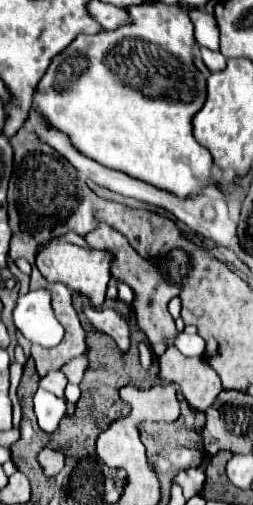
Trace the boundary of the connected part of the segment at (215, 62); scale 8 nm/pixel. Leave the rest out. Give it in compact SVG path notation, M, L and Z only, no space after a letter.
M200 47L200 51L202 51L202 61L204 61L204 65L210 69L210 73L216 73L216 71L220 71L220 69L226 65L226 59L224 59L222 53L210 51L210 49L206 49L206 47Z

